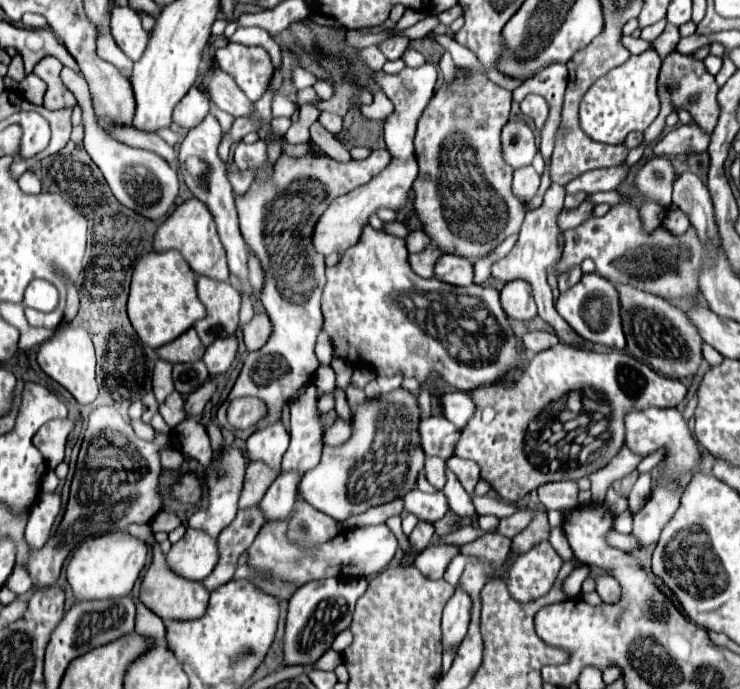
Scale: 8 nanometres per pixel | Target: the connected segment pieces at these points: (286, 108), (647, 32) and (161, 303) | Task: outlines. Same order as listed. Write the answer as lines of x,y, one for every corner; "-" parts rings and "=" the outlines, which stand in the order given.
271,89
271,93
273,93
273,117
291,117
295,105
287,97
279,95
279,91
=
662,19
660,22
649,25
642,29
640,37
648,42
652,42
663,32
665,27
666,19
=
151,251
139,259
133,269
127,315
139,339
147,347
159,349
161,345
171,343
205,315
205,307
195,291
195,279
197,275
187,267
185,259
179,257
177,251

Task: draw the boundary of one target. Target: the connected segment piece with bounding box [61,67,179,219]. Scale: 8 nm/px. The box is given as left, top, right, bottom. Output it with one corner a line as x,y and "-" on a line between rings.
63,67
61,71
61,81
65,87
69,87
69,91
75,95
79,107
82,111
82,120
84,124
83,146
85,151
89,153
89,157
93,159
93,163
101,169
101,173
105,175
113,195
117,197
119,203
123,203
125,207
137,211
139,215
145,215
149,219
159,219
163,217
169,207
173,205
177,191
179,191
179,177
177,171
169,167
169,163
165,159
161,159
159,155
145,151
145,149
137,149
137,147
129,147
113,137
109,137
105,131
97,124
95,119
95,111
93,111
93,101
91,101
91,93
87,87
87,81
83,79
81,73
75,73
67,67

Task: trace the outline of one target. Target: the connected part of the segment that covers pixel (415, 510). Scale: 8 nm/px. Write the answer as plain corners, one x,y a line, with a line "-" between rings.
415,489
405,497
405,513
413,513
419,521
435,523
447,513
447,509
447,499
441,491
427,495

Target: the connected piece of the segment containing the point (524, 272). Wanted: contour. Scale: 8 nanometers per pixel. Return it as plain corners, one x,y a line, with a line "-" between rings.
551,183
551,187
545,191
545,199
543,199
543,205
539,209
533,209
527,213
525,217
525,223
523,223
523,231
519,233
519,239
515,243
515,247
511,249
511,253
501,259
499,263
495,263
493,267
493,277
501,279
501,281
511,281
511,279
525,279
531,283
533,287
533,297
541,301
541,307
539,309
539,317
543,321
547,321
555,335
559,337
559,341
567,343
567,345
573,345
573,347
585,347
585,339
579,337
567,321
563,321
563,317
557,313
555,309
555,299
553,299
553,293
551,293
551,287
547,283
547,275
545,275
545,269
555,263
559,257
561,257
561,251
557,249
557,235
559,235
559,227
557,227
557,215
563,207
563,199
565,199
565,187
563,185
557,185
557,183

